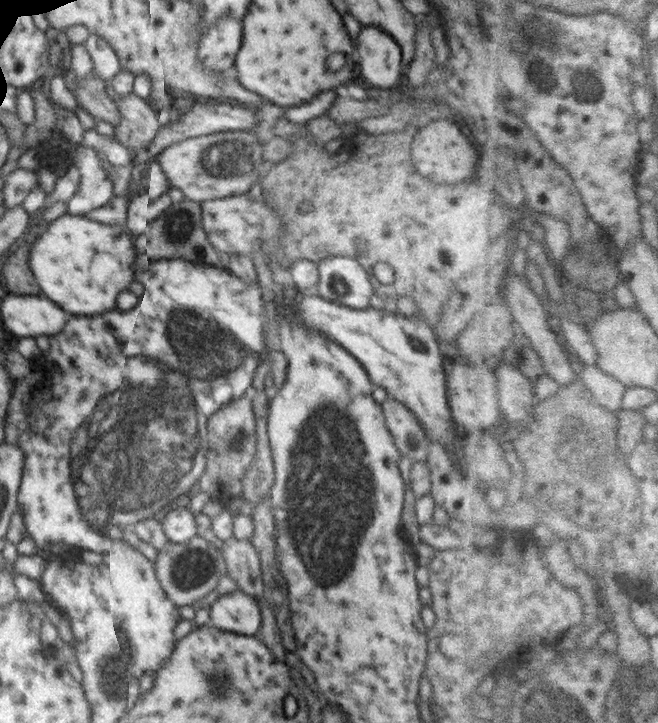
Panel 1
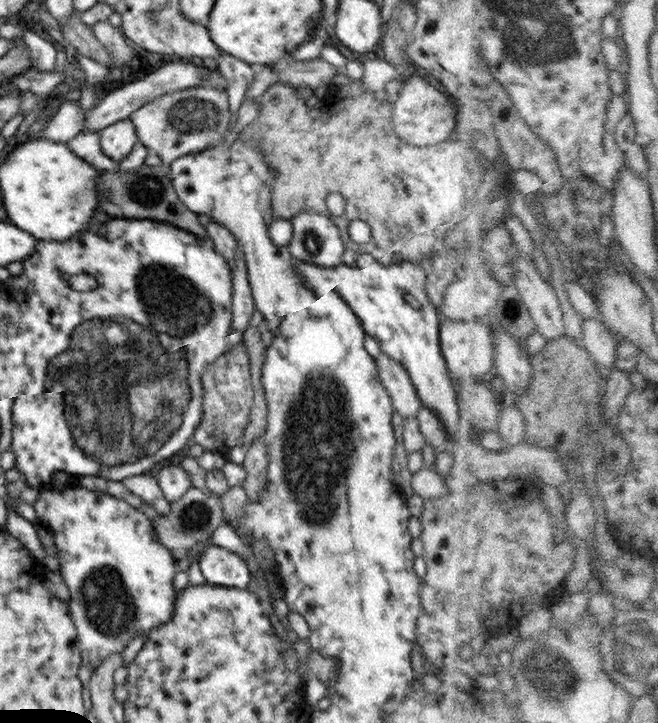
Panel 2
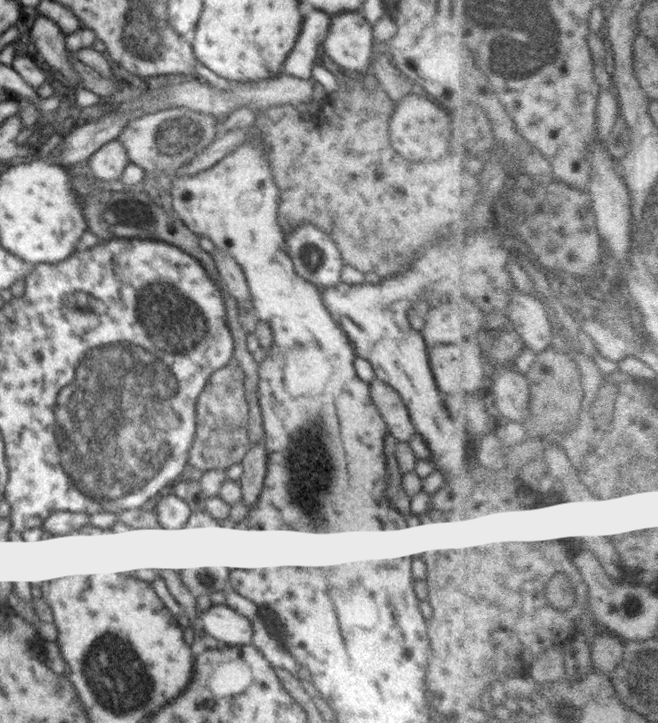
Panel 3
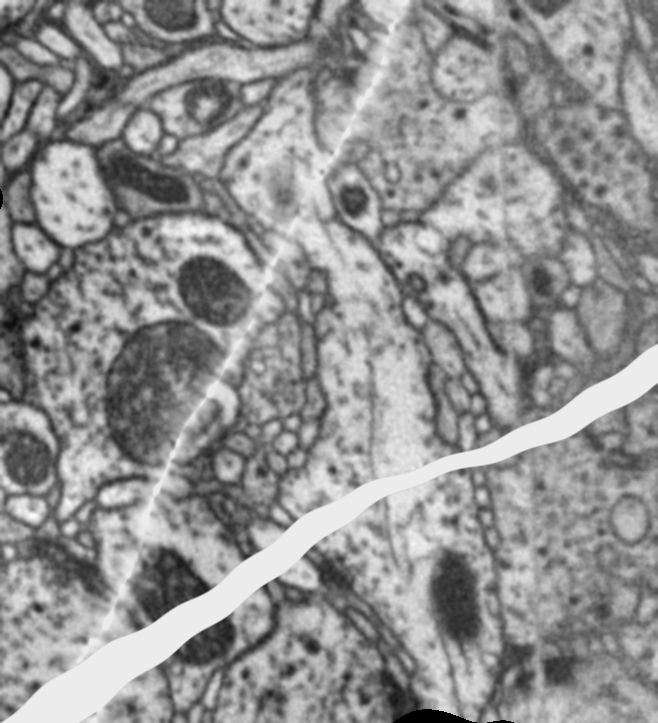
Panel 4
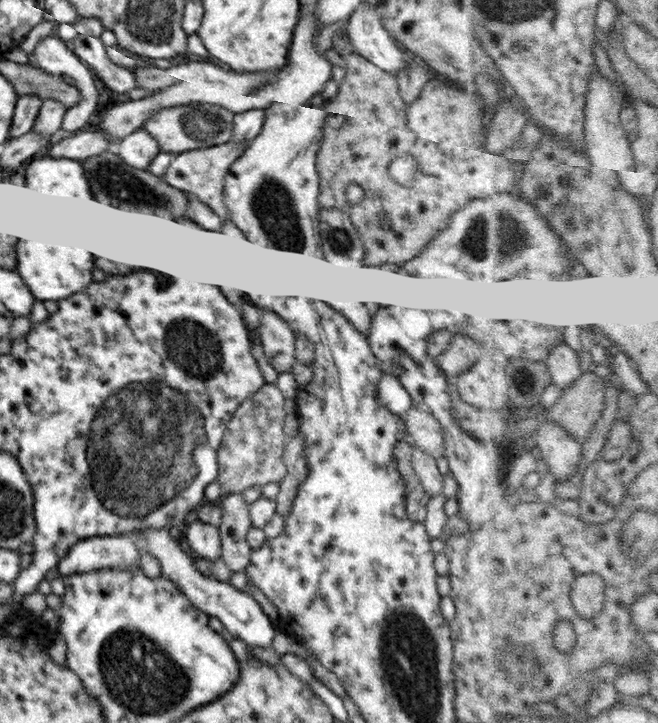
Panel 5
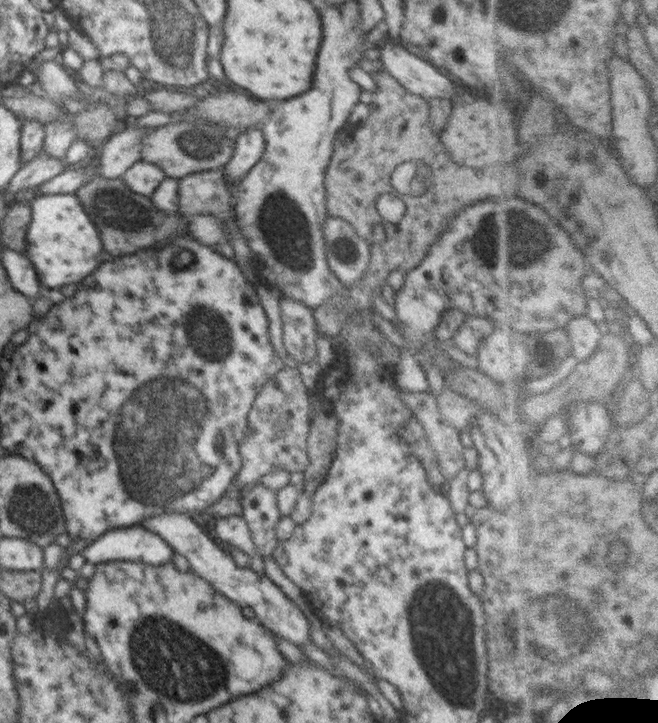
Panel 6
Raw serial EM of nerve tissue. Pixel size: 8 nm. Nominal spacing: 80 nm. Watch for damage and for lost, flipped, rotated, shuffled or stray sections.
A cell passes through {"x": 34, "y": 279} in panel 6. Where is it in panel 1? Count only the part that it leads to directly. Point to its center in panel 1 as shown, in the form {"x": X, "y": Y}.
{"x": 32, "y": 316}

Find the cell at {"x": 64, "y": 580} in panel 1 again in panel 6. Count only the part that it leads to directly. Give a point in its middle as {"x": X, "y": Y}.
{"x": 169, "y": 634}

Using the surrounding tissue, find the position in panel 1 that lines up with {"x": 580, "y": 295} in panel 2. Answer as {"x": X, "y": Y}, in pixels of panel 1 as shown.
{"x": 587, "y": 342}

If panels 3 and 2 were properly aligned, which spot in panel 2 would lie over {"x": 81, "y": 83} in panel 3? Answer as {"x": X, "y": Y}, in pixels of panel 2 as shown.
{"x": 91, "y": 57}

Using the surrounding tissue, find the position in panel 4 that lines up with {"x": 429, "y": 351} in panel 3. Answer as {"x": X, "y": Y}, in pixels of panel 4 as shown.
{"x": 476, "y": 283}

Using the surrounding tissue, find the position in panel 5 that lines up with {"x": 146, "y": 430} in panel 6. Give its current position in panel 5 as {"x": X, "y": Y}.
{"x": 124, "y": 436}

